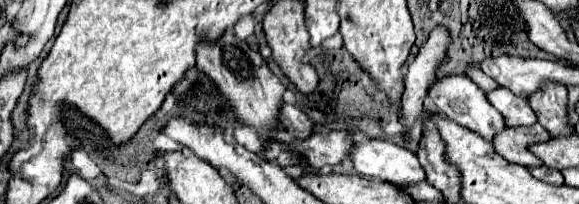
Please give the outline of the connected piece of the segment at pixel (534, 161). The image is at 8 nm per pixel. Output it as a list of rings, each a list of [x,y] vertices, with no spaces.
[[[537,123],[537,125],[531,125],[531,129],[507,127],[503,133],[499,133],[499,137],[495,137],[493,147],[509,163],[517,163],[523,167],[541,167],[543,161],[535,157],[529,147],[543,141],[551,141],[551,135],[547,133],[547,129],[543,129]]]

